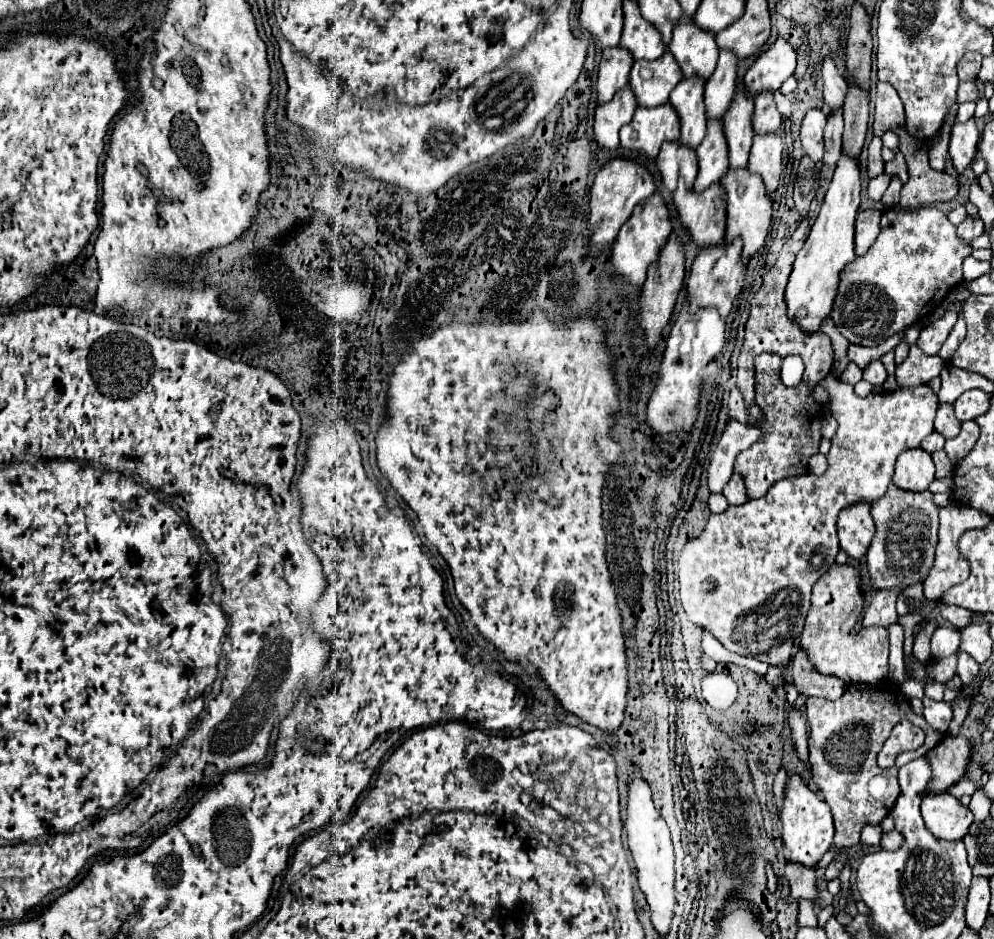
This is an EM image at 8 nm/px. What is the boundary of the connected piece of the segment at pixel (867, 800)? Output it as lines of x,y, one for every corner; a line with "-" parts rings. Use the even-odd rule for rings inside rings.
886,679
878,685
854,683
848,685
846,693
838,701
828,701
820,697
808,697
806,719
810,723
810,765
812,779
824,793
824,801
832,809
834,817
834,847
838,851
856,847
860,843
860,831
864,825
880,825
880,821
890,813
890,807
900,795
898,769
900,765
928,753
940,741
940,735
924,721
924,717
914,715
908,697
902,693
900,685
-
902,719
918,725
926,733
926,741
918,751
902,753
894,767
882,769
876,757
888,739
892,727

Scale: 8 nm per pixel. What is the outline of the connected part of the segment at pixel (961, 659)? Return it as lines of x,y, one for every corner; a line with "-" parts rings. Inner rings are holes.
968,653
958,655
958,675
964,681
964,687
970,687
978,675
978,663

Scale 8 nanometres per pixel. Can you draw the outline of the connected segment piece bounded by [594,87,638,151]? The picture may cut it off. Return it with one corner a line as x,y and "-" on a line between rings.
630,87
620,89
614,99
602,107
596,107
594,115
594,139
598,147
604,151
616,151
620,147
618,131
622,125
632,121
632,115
636,111
636,99
630,91

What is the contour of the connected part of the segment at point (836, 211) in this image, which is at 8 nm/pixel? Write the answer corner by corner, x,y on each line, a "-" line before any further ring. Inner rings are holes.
842,153
832,183
826,191
822,209
812,225
812,231
796,255
794,269
786,287
788,315
796,319
804,331
818,331
822,319
830,313
840,271
854,259
854,221
860,205
860,161

